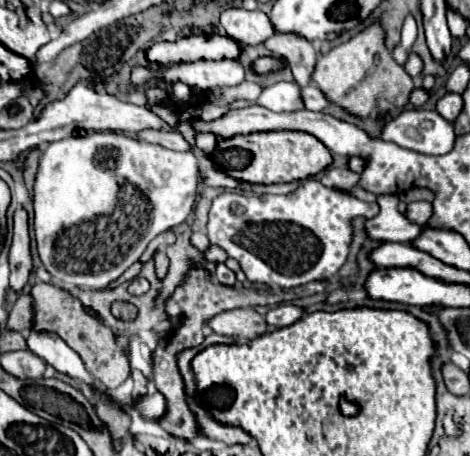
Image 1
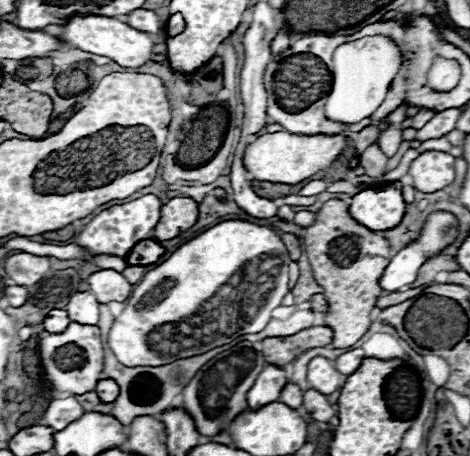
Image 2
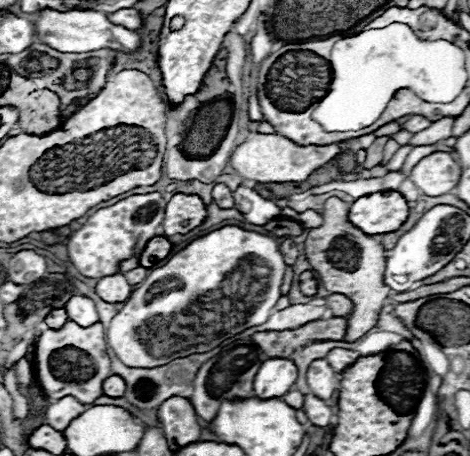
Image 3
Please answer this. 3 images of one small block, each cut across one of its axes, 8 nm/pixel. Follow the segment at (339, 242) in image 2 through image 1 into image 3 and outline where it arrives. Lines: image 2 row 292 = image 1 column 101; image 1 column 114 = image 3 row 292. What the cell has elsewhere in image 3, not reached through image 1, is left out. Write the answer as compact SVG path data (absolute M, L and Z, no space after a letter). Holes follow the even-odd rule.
M340 198L326 200L322 212L324 224L320 228L308 230L306 258L310 260L312 268L320 274L322 284L330 294L344 294L356 304L356 310L350 316L346 316L348 332L344 336L346 342L354 342L376 326L378 314L384 306L384 298L388 296L390 288L386 288L384 284L386 250L372 236L366 236L360 228L354 228L354 224L350 224L348 210L350 204L342 202Z

